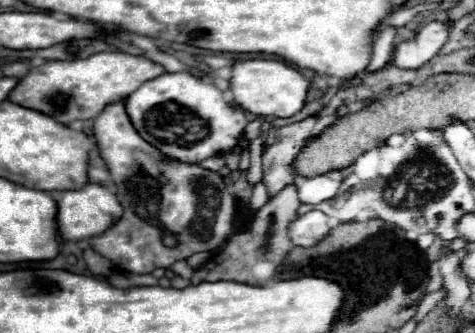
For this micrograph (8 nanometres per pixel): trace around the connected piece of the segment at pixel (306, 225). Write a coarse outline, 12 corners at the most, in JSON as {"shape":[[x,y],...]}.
{"shape":[[307,212],[289,226],[295,246],[309,248],[329,236],[329,218]]}

